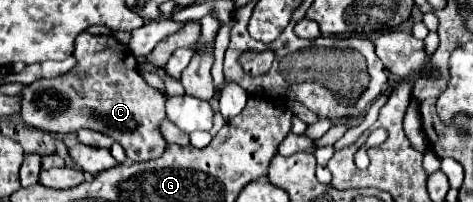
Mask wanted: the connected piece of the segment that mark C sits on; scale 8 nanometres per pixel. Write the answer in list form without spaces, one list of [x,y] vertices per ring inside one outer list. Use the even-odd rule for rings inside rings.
[[[83,31],[75,39],[75,57],[77,65],[69,73],[55,77],[55,79],[39,79],[23,91],[21,97],[21,117],[27,125],[49,131],[49,133],[73,133],[79,129],[93,129],[101,131],[115,141],[119,141],[131,161],[149,161],[163,155],[167,143],[159,133],[159,123],[165,117],[165,95],[157,89],[149,87],[145,79],[137,71],[137,61],[131,55],[129,47],[117,41],[113,35],[91,35]]]

